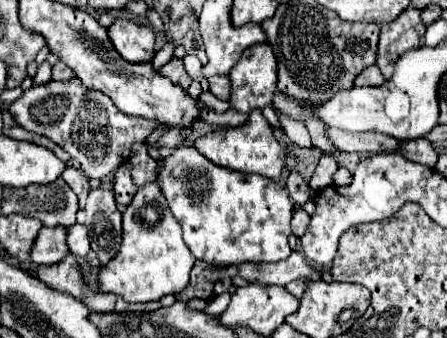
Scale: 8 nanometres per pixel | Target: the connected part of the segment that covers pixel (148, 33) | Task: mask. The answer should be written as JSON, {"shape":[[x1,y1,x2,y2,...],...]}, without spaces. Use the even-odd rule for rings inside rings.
{"shape":[[118,19,108,29,108,35,120,57,128,63,150,63,154,59,156,35,150,27]]}

